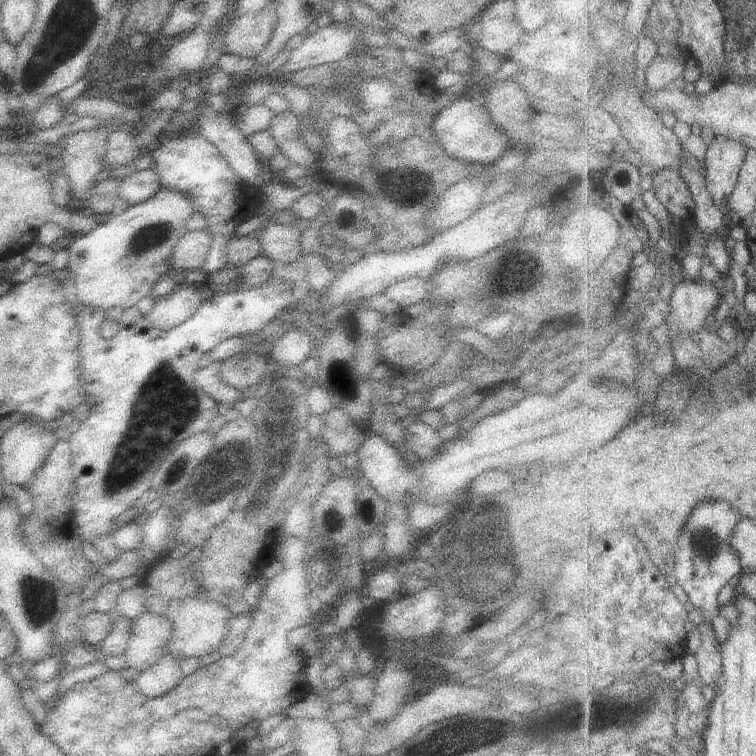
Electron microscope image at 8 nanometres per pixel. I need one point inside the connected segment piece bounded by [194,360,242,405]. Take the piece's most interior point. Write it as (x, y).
(208, 379)

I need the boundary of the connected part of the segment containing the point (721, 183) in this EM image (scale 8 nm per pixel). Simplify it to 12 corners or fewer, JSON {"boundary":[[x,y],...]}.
{"boundary":[[712,139],[704,159],[713,202],[725,207],[749,146]]}

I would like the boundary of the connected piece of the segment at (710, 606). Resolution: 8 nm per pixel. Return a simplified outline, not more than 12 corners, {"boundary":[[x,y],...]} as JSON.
{"boundary":[[725,500],[699,502],[683,526],[675,576],[705,622],[745,569]]}

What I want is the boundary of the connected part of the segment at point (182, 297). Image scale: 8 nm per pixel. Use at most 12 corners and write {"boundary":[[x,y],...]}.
{"boundary":[[180,283],[154,301],[147,320],[162,331],[183,324],[202,303]]}

